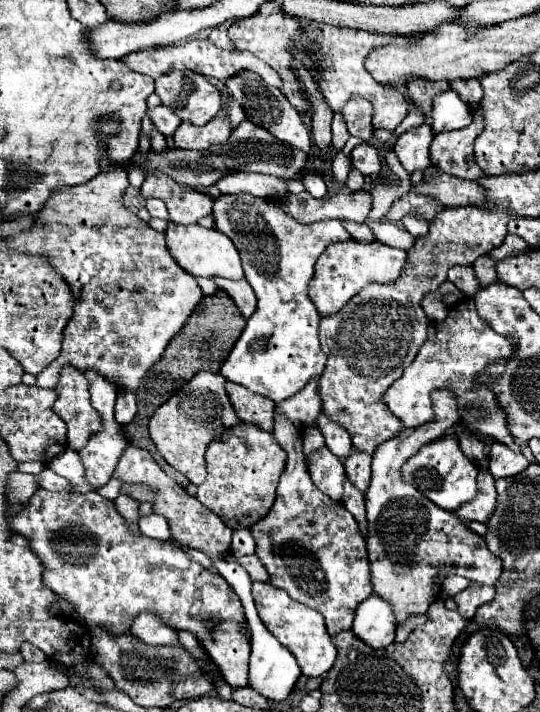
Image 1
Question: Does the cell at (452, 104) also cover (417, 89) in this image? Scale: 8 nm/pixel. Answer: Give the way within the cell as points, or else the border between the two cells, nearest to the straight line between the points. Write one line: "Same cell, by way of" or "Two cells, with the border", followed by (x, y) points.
Two cells, with the border (429, 117), (431, 115), (433, 98), (437, 94), (440, 94), (441, 92), (450, 89)

